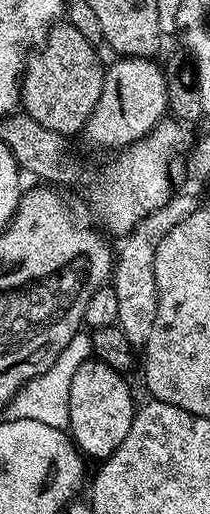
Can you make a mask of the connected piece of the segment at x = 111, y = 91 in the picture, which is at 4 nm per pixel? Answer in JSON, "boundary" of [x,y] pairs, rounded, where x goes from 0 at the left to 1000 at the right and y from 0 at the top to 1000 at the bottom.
{"boundary":[[[619,109],[538,119],[533,126],[510,126],[476,196],[400,243],[390,265],[476,288],[552,292],[671,272],[786,232],[800,218],[800,150],[786,134],[767,126],[757,132],[724,113]]]}

